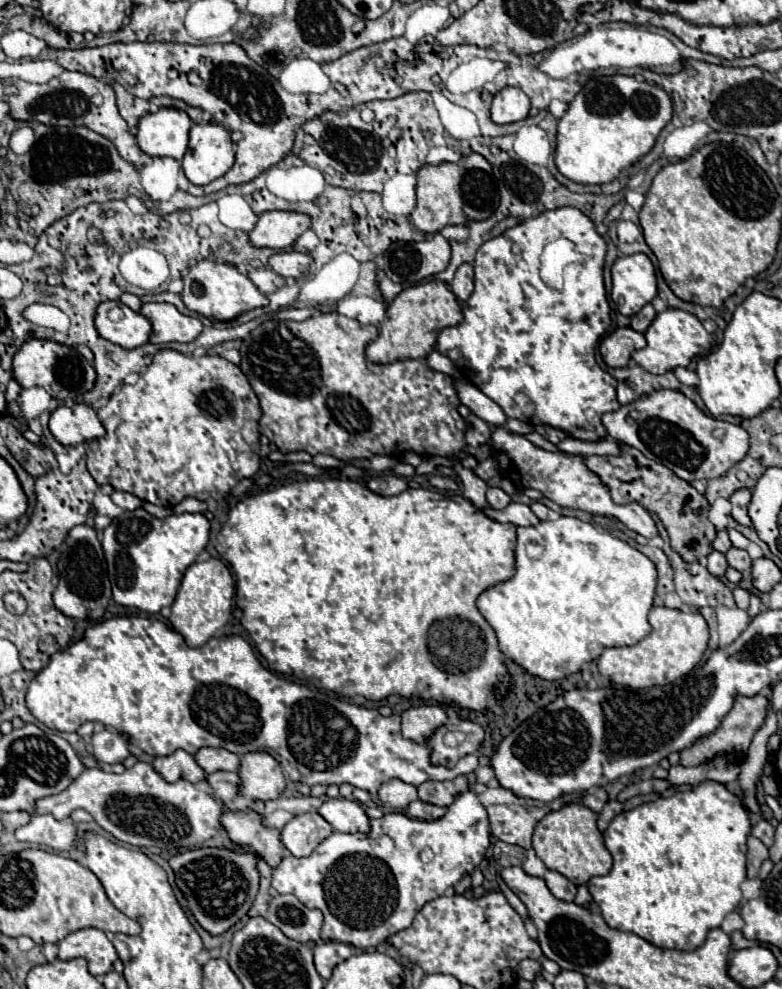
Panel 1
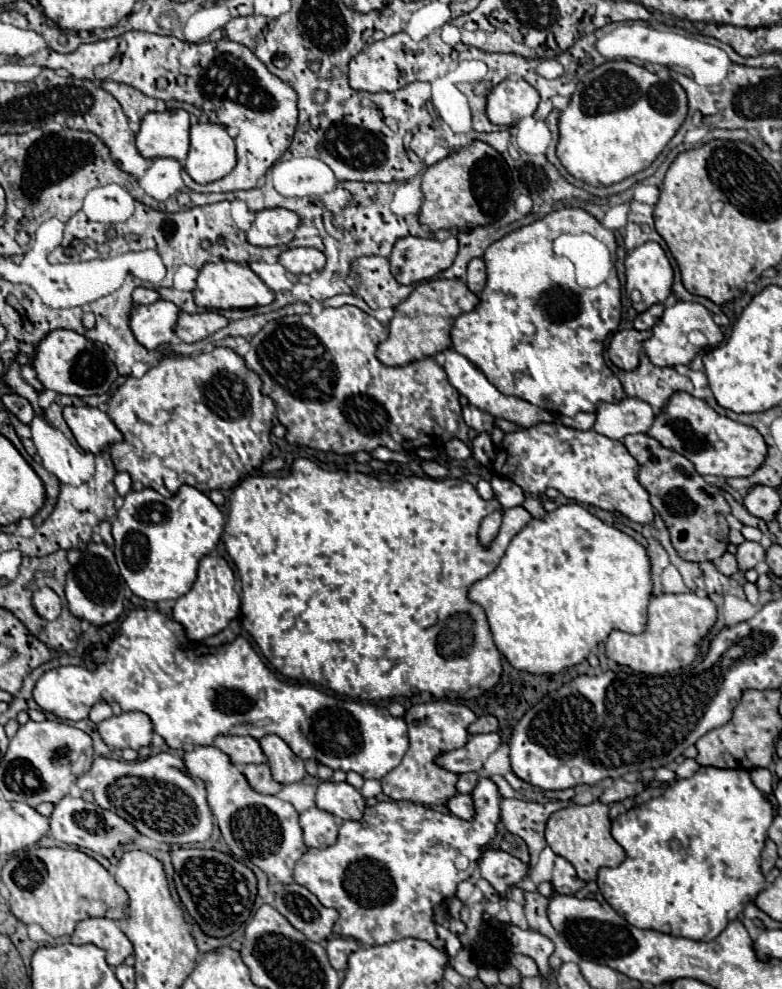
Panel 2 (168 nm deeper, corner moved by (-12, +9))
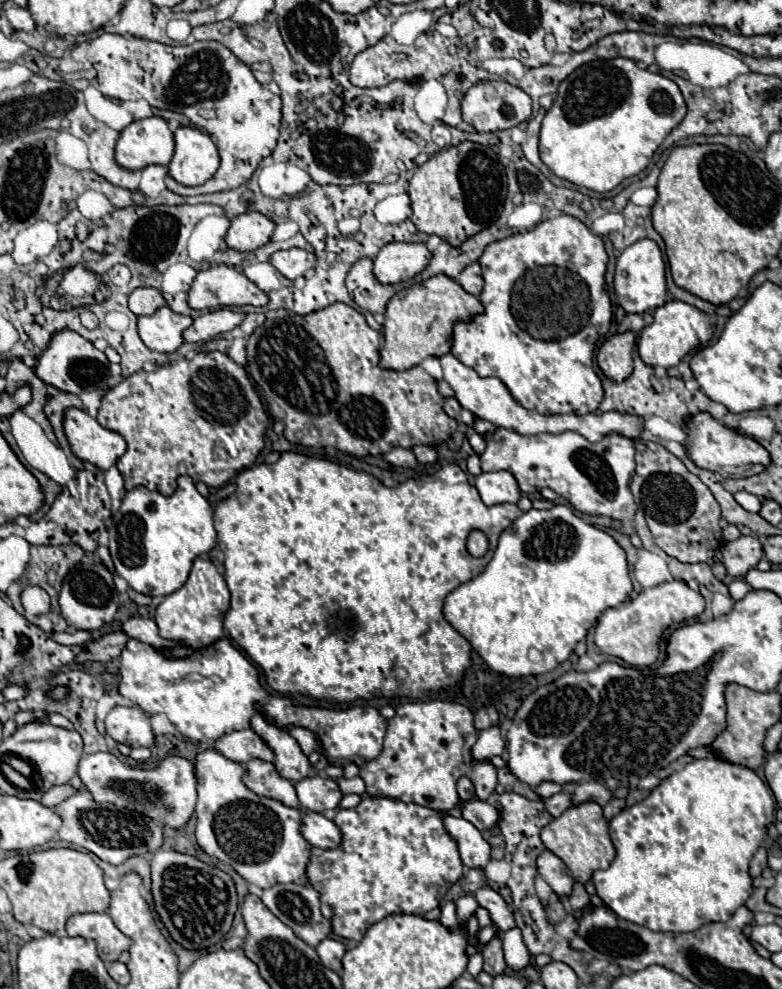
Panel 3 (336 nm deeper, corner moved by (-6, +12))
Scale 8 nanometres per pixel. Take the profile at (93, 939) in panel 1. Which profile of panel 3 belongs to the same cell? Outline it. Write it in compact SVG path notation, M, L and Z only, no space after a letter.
M75 914L67 920L67 934L93 938L99 958L105 964L115 962L131 946L131 940L113 924L109 914Z

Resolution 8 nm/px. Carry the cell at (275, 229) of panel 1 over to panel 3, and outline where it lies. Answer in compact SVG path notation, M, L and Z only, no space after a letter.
M247 212L231 220L227 232L227 244L235 250L247 252L265 246L275 232L275 222L261 212Z

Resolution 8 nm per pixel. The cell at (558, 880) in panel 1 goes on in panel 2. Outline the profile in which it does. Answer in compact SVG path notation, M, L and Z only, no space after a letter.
M555 857L551 883L559 895L575 895L581 887L585 887L585 881L577 879L573 865L569 861L565 861L563 857Z

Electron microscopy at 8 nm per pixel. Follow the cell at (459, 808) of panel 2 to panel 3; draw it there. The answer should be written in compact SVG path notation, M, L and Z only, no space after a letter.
M471 798L467 802L461 802L461 816L483 832L483 830L489 830L489 828L493 828L497 824L499 810L489 806L487 802Z

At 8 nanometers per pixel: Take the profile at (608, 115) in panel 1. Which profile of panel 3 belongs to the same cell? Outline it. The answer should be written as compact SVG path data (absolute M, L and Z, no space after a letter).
M629 58L595 60L577 68L571 76L567 76L567 80L561 82L557 98L543 118L539 134L541 160L559 178L595 192L609 192L621 180L635 176L647 168L655 150L661 146L665 136L683 120L685 112L687 108L681 90L673 80L643 70Z

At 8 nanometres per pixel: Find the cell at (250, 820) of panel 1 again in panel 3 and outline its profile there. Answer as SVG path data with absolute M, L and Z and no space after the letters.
M203 750L193 760L197 776L197 842L209 854L237 870L249 884L271 888L279 882L307 884L305 866L311 844L301 836L301 814L295 808L279 804L251 792L241 776L243 766L225 758L217 750Z

